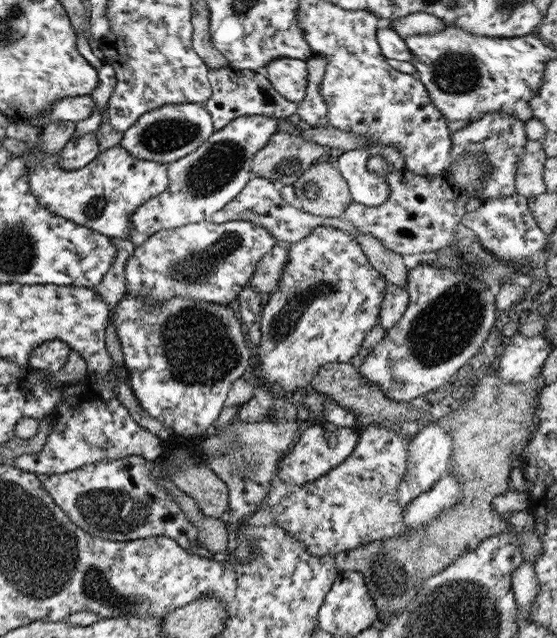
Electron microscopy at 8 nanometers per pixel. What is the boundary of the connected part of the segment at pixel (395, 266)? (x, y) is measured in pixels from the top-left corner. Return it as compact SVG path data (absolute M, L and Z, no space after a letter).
M371 233L359 235L355 240L361 245L361 250L363 250L369 263L381 273L385 281L398 286L405 287L407 285L409 268L403 262L402 254L387 249Z

